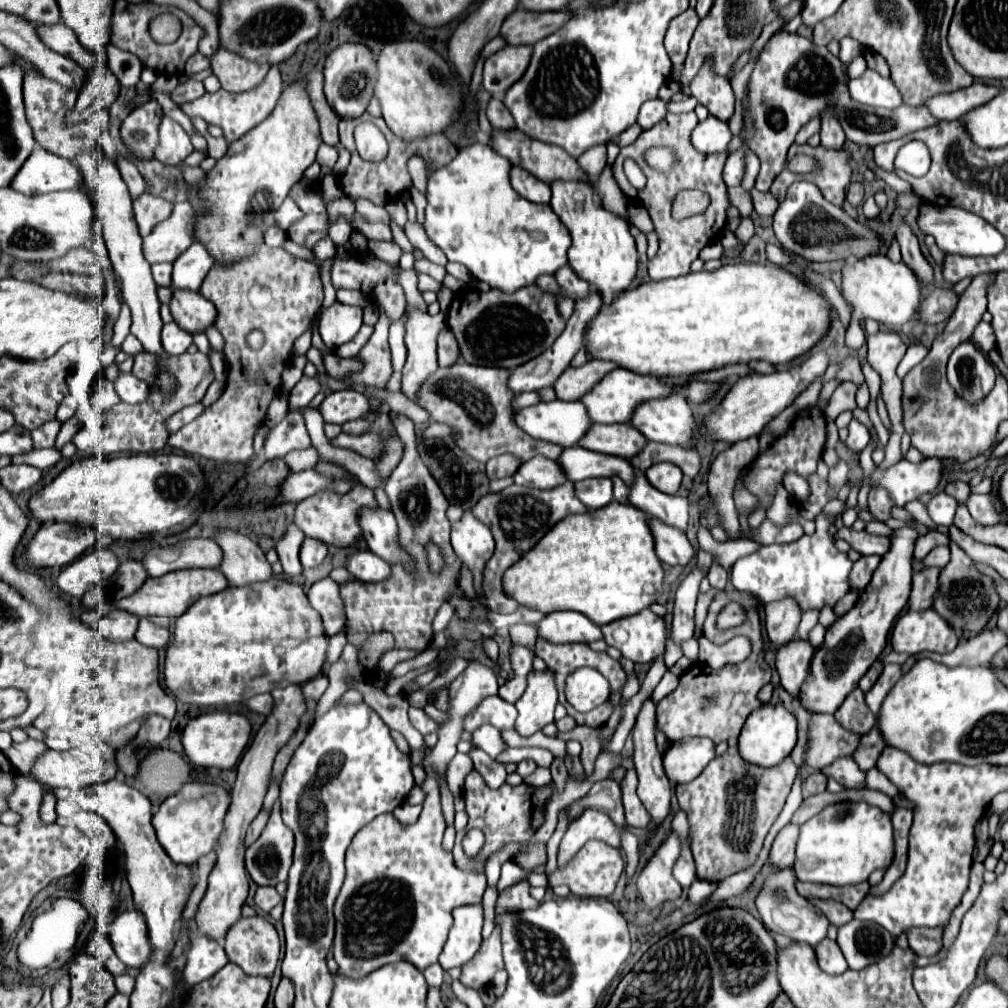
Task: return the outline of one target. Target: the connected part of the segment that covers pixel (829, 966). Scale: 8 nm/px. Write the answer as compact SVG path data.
M826 937L824 941L820 941L820 945L814 947L814 951L816 951L818 965L820 965L822 971L826 971L830 975L840 975L840 973L844 973L848 969L846 959L840 953L840 947L836 945L836 941Z

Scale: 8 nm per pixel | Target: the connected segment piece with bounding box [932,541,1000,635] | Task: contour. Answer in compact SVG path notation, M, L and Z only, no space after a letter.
M954 541L950 543L950 549L952 549L952 559L944 569L940 569L938 591L934 595L932 609L940 613L940 617L944 617L944 621L948 621L948 625L954 631L976 635L986 627L986 623L998 611L1000 595L996 593L996 583L992 583L990 577L984 577L974 567L974 561Z

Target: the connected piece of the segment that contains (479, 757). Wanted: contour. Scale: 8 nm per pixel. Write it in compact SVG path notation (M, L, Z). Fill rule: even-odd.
M472 748L469 752L474 768L482 775L490 788L497 789L506 781L505 764L497 763L483 750L474 749L476 748Z

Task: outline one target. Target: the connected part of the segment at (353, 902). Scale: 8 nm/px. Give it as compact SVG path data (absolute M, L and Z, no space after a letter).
M478 659L468 661L468 667L448 685L448 721L444 721L438 729L438 743L424 757L426 779L422 783L422 791L426 793L422 803L420 819L414 825L402 825L394 819L392 813L384 813L368 823L364 829L356 833L348 851L346 851L346 879L342 891L334 905L336 917L336 937L334 937L334 959L340 967L340 973L350 979L360 979L388 963L408 961L416 969L424 971L428 965L438 961L442 947L446 943L448 931L452 927L452 909L458 905L482 903L482 895L486 891L486 875L482 873L466 873L454 865L452 853L444 853L442 835L444 835L444 817L440 807L440 783L446 781L446 767L456 755L456 745L464 731L464 717L480 705L484 697L498 693L496 671Z

